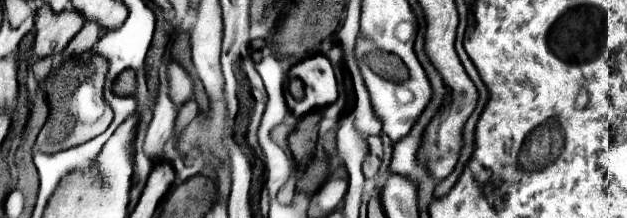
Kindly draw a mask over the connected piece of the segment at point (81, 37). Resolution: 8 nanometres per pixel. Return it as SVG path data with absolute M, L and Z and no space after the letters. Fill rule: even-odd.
M91 21L91 23L85 23L83 25L83 29L71 39L71 43L65 47L65 51L63 51L63 59L67 59L67 57L71 57L71 53L85 53L87 49L91 49L99 39L101 39L101 27L99 27L99 23L95 23L95 21Z

